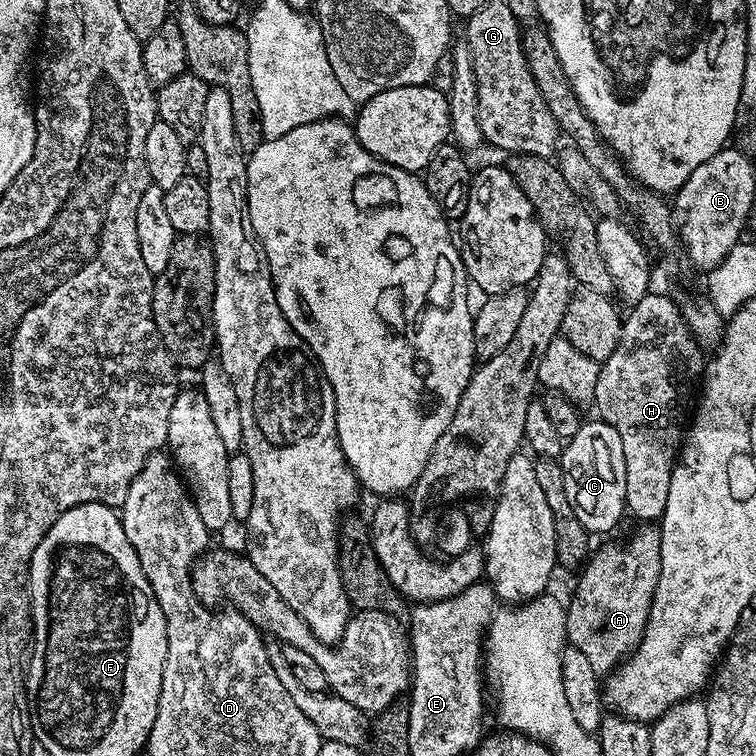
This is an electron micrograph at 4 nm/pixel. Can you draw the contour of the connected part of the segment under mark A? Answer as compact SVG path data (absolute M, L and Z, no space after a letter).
M644 526L634 538L644 543L644 556L636 556L632 564L644 560L644 568L636 568L636 576L620 576L620 560L632 556L632 548L624 543L610 545L598 553L585 568L576 584L572 601L566 604L566 640L573 648L586 654L587 661L597 674L611 673L640 643L650 614L654 590L660 573L660 530L656 526Z

